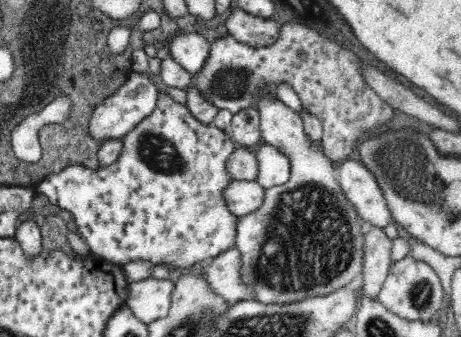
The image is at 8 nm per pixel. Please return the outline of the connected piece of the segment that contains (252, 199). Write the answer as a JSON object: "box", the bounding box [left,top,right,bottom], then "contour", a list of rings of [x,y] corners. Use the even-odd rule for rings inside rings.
{"box":[225,181,268,217],"contour":[[[234,181],[225,192],[230,210],[240,217],[262,208],[268,188],[256,181]]]}

